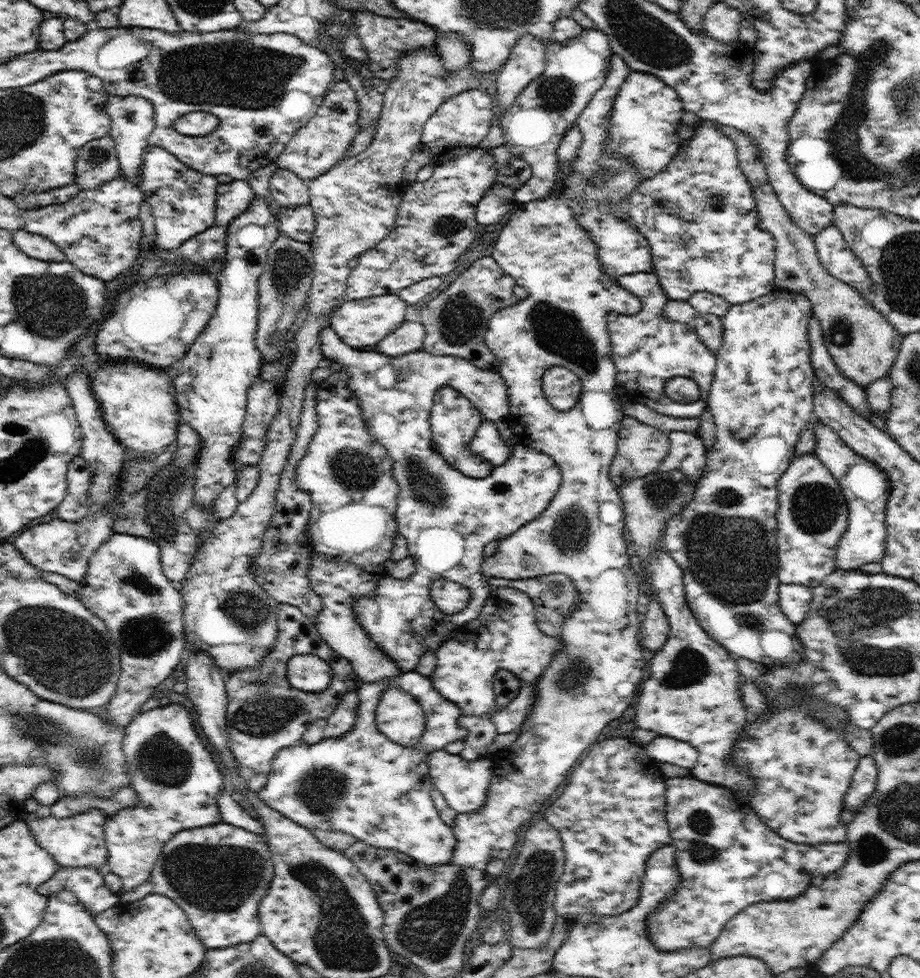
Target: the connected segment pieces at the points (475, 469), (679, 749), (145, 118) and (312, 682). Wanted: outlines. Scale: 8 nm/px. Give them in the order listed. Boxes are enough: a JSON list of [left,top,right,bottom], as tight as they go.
[[430,386,494,478],[646,736,696,771],[105,95,155,185],[288,654,332,692]]

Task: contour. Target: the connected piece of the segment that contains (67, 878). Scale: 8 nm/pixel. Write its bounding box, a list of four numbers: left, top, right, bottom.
[38,866,120,916]

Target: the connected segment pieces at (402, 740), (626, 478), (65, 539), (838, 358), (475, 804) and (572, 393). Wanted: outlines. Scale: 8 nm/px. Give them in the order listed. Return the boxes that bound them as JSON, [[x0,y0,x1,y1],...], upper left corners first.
[[374,686,426,747],[610,415,670,490],[12,372,129,583],[724,129,902,388],[428,748,493,814],[541,366,582,411]]

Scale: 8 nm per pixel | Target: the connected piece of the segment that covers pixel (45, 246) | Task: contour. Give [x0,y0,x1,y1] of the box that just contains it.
[13,230,65,262]

